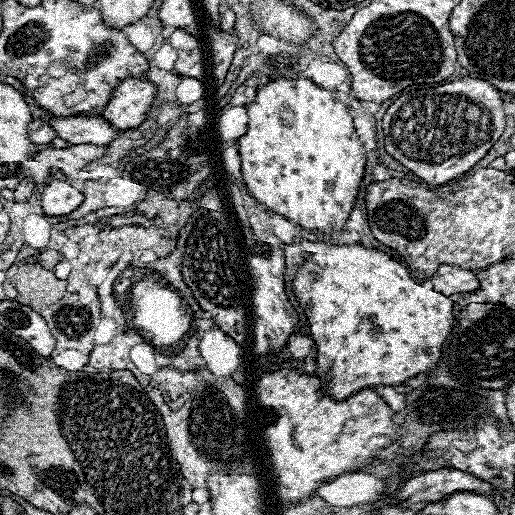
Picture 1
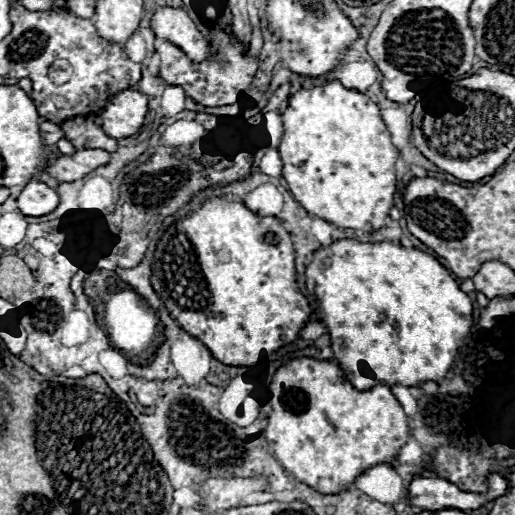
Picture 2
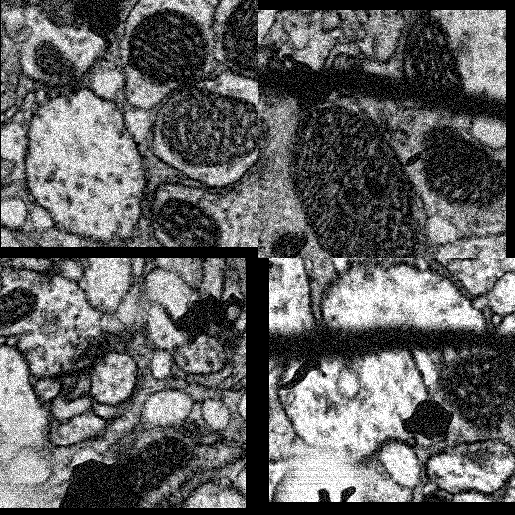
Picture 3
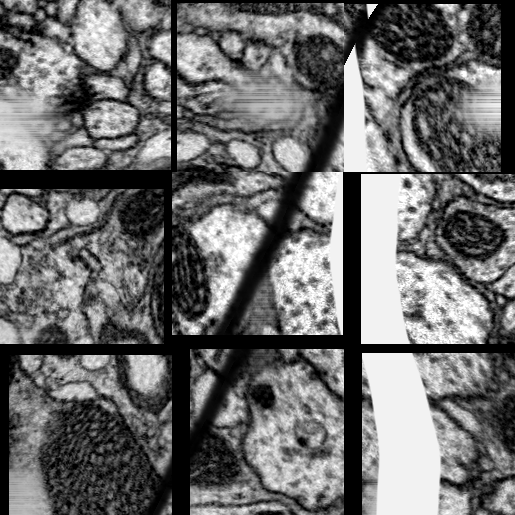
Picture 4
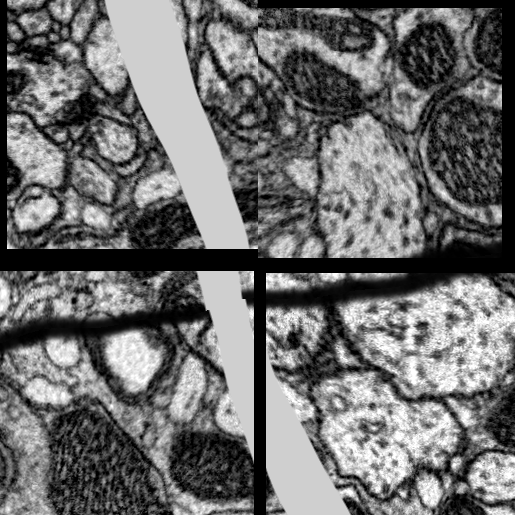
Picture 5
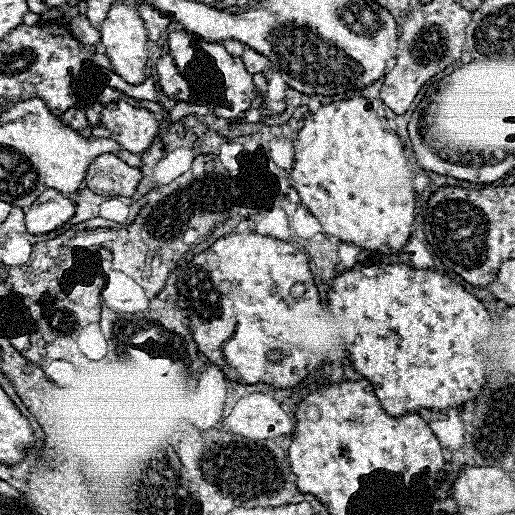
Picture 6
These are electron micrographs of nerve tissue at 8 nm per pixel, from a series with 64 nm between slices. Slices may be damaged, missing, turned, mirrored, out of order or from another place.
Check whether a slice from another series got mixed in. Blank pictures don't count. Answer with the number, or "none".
none

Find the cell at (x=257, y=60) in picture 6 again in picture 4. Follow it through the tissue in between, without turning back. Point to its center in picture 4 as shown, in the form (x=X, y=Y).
(x=256, y=56)

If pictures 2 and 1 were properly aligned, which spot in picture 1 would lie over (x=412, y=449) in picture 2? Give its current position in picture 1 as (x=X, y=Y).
(x=416, y=445)

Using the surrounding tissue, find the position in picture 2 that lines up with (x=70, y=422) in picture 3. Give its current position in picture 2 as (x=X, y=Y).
(x=82, y=159)

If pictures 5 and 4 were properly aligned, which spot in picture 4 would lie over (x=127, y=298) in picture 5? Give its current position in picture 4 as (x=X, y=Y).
(x=130, y=273)

